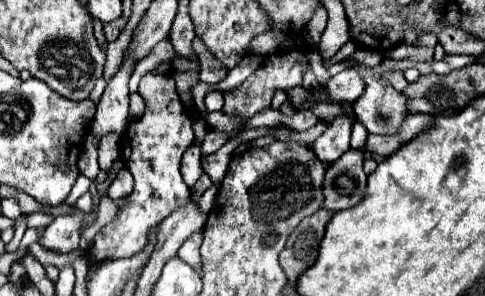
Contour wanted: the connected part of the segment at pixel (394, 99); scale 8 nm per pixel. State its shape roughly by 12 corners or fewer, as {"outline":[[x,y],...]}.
{"outline":[[351,62],[365,76],[353,104],[373,134],[395,134],[407,116],[403,92]]}

